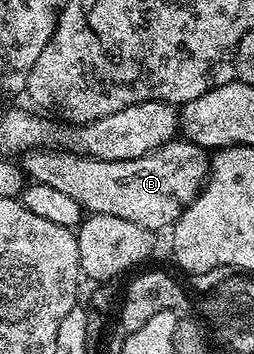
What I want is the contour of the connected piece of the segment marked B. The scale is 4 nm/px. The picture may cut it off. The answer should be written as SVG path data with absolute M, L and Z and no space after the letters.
M186 139L166 141L161 147L141 155L141 159L124 161L102 161L96 157L80 157L77 153L68 153L58 147L29 149L22 154L21 166L24 174L32 182L54 187L62 194L69 195L69 198L75 199L81 209L88 214L117 215L117 219L129 219L129 223L137 223L152 231L160 231L159 229L163 228L166 230L174 226L179 216L194 203L195 197L207 184L207 174L211 172L208 150Z

